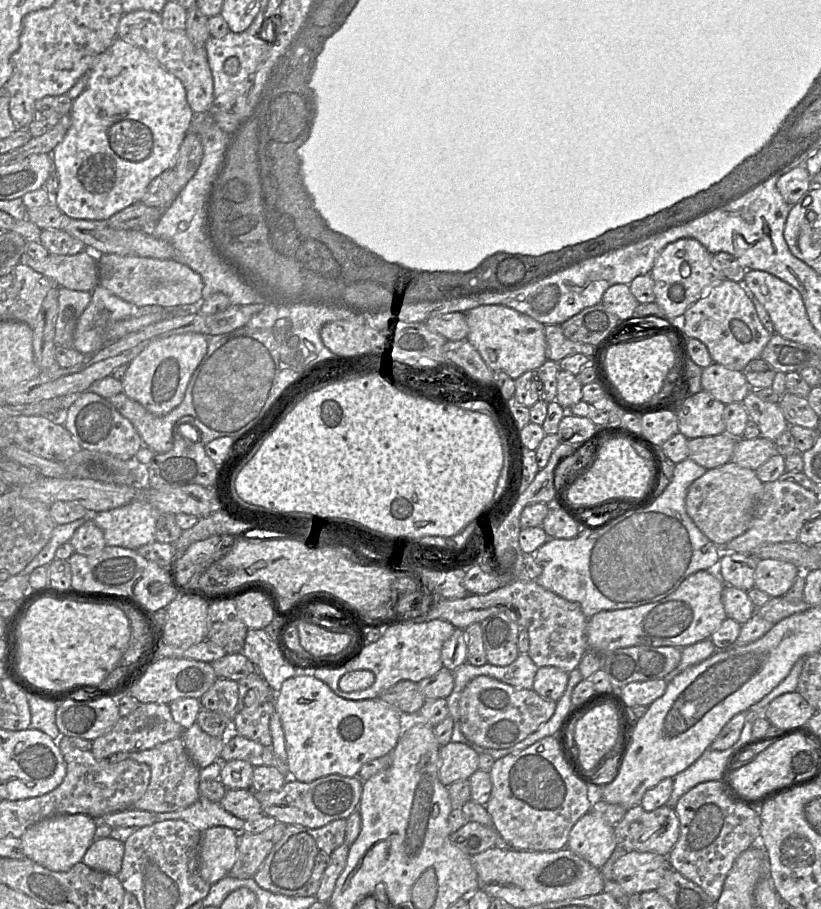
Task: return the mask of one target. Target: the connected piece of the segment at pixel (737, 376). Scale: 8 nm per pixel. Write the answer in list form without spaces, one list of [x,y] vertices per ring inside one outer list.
[[[717,363],[702,370],[701,387],[724,405],[742,403],[751,390],[743,371],[731,370]]]

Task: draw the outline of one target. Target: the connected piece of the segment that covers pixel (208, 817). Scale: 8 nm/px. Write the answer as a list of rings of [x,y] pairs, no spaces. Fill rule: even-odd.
[[[204,796],[191,806],[173,812],[155,813],[158,821],[183,820],[199,832],[214,826],[225,826],[241,833],[245,821],[227,812],[220,803],[208,800]]]

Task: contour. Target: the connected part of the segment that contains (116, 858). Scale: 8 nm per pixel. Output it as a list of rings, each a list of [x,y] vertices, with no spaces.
[[[111,837],[97,839],[87,849],[82,862],[93,870],[117,876],[122,867],[124,849],[123,842]]]

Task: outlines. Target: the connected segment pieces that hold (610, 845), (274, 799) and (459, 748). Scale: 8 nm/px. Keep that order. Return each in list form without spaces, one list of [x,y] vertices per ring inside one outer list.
[[[593,811],[576,822],[567,843],[567,848],[598,869],[606,863],[616,847],[614,827]]]
[[[337,774],[321,777],[310,783],[288,778],[280,790],[254,793],[264,815],[273,817],[285,825],[302,825],[316,829],[334,820],[347,819],[358,810],[362,782],[358,777],[345,777]]]
[[[451,741],[440,747],[439,756],[439,779],[446,787],[460,780],[469,780],[479,770],[479,755],[465,744]]]

